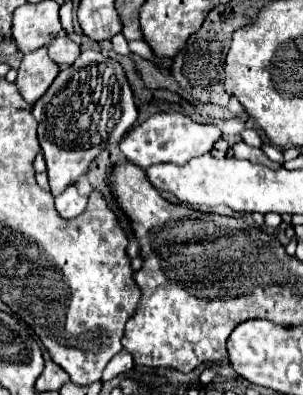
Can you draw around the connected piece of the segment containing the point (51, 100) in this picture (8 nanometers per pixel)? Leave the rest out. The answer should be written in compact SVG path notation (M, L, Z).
M84 51L72 65L64 67L48 91L34 103L38 141L48 165L52 195L60 195L88 171L92 159L106 143L118 143L138 119L138 109L122 65L100 51Z

